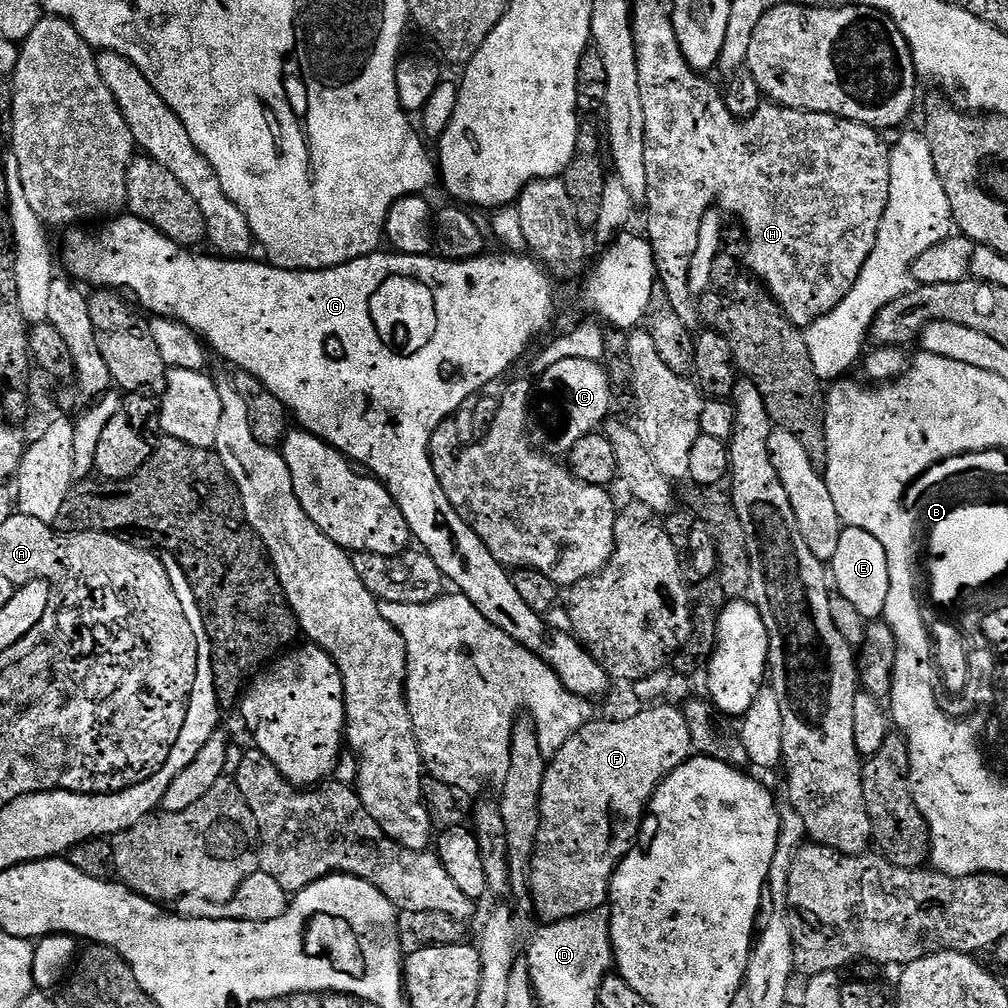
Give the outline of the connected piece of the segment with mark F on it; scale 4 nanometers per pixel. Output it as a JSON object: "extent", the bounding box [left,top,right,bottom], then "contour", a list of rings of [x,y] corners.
{"extent":[530,702,693,922],"contour":[[[666,702],[657,703],[655,706],[645,707],[636,718],[622,722],[608,721],[596,718],[596,721],[585,722],[580,729],[550,757],[544,769],[542,778],[542,794],[540,795],[540,829],[536,839],[536,852],[532,855],[532,870],[530,873],[530,897],[536,903],[536,912],[541,916],[541,921],[555,922],[569,920],[575,916],[581,916],[587,912],[599,912],[609,903],[612,891],[612,875],[616,868],[624,860],[624,855],[636,843],[640,835],[640,827],[644,825],[644,817],[648,811],[648,805],[652,802],[652,796],[658,790],[658,786],[678,766],[685,764],[693,755],[692,739],[690,738],[690,726],[686,722],[683,711],[679,707],[671,708]]]}

